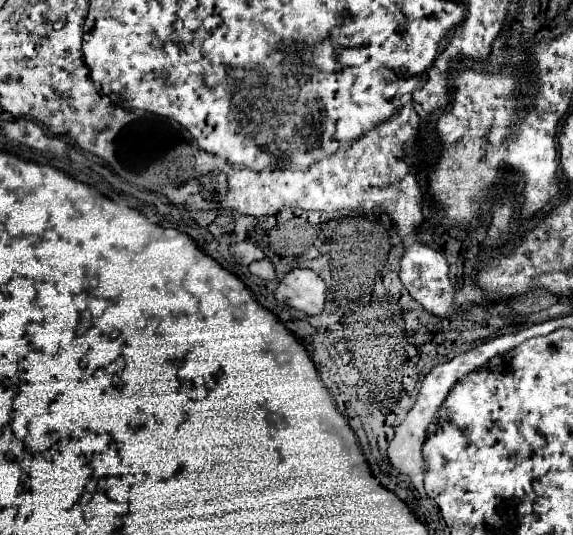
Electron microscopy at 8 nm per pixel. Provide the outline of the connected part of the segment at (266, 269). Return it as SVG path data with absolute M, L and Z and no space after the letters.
M265 257L263 261L253 261L251 265L249 265L249 271L253 273L253 275L257 275L257 277L261 277L261 279L273 279L275 277L275 269L273 269L273 265L271 265L271 261Z

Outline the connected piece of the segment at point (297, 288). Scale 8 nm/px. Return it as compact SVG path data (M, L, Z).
M291 269L275 289L275 299L307 315L317 315L325 305L325 281L311 269Z

